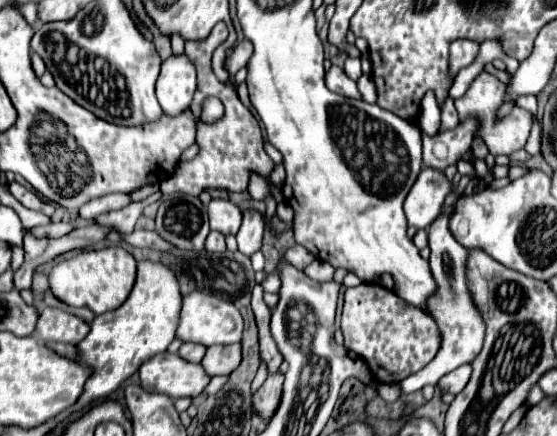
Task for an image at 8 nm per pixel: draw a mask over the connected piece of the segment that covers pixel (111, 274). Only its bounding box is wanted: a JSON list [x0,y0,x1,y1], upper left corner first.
[50,247,136,315]

